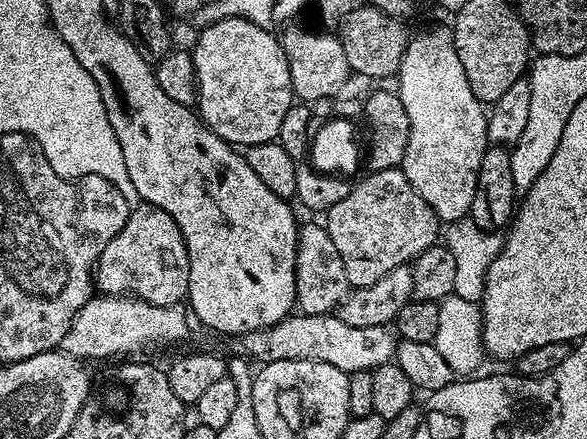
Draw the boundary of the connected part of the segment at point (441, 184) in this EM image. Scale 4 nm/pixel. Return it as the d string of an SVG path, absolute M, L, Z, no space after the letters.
M449 26L434 27L423 35L415 34L406 44L396 82L410 122L408 149L400 170L443 224L457 224L470 214L476 177L488 140L487 112L472 93L464 65L460 65L453 30Z

